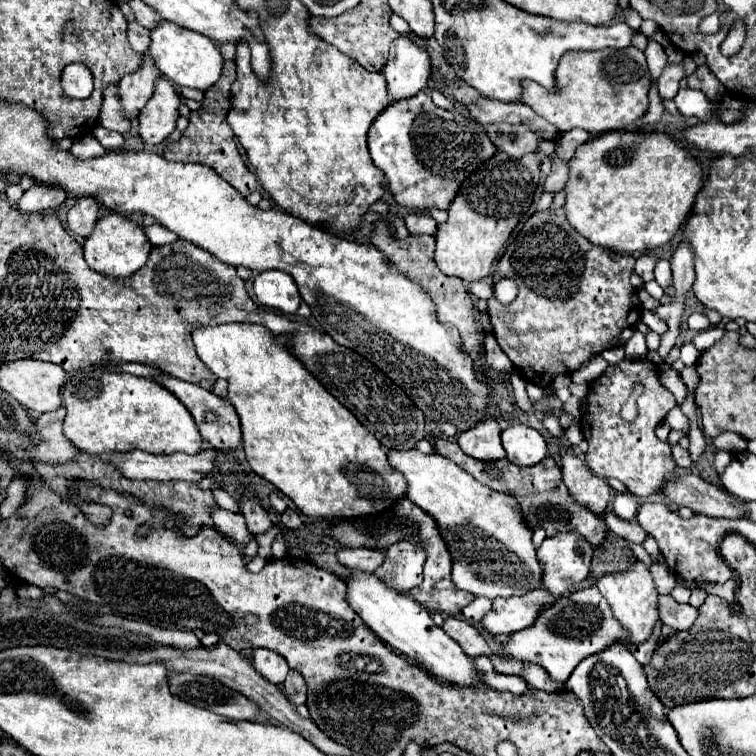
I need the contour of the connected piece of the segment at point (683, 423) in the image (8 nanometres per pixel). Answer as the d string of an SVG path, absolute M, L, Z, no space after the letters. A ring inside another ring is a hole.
M668 412L666 416L666 422L672 426L672 430L688 430L688 418L682 414L682 412Z

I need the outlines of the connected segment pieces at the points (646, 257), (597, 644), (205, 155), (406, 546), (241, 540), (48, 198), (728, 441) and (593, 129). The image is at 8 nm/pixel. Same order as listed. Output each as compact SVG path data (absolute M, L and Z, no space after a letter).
M642 254L638 256L636 260L636 266L634 266L634 272L644 280L644 282L650 282L654 280L654 266L656 266L658 258L654 254Z
M596 586L586 588L584 592L574 592L566 596L560 604L554 604L552 608L546 608L536 624L532 628L520 630L512 634L510 642L504 646L502 656L514 658L520 662L532 662L542 666L554 680L566 682L572 670L588 656L602 652L608 648L608 644L622 642L630 646L628 630L620 626L620 622L614 618L610 604L606 598L598 592Z
M228 60L228 62L224 62L224 70L222 70L220 80L204 92L204 100L202 100L200 110L190 114L190 124L184 130L182 138L178 142L166 144L162 156L166 160L188 158L188 162L206 164L206 166L214 168L234 190L238 190L240 196L248 196L252 190L258 188L258 182L256 182L256 176L242 162L242 156L240 156L236 142L234 142L234 134L226 122L226 114L230 110L230 86L234 80L236 80L236 64Z
M410 536L386 550L386 560L374 574L398 592L410 592L412 586L420 586L424 562L426 550L422 548L420 538Z
M220 506L218 508L212 508L212 518L214 518L214 524L218 526L218 530L222 534L226 534L232 542L236 544L248 544L252 540L252 534L248 532L246 528L246 522L244 522L244 516L240 514L232 514L228 510L222 510Z
M34 184L28 188L22 198L18 200L20 212L46 212L52 208L58 208L66 196L60 192L60 188L44 188L42 184Z
M724 432L720 436L714 438L714 446L720 450L728 450L728 452L738 452L738 450L746 450L746 440L734 432Z
M604 48L604 50L584 50L566 52L556 68L556 86L546 90L544 86L522 80L520 102L528 104L538 116L548 120L556 130L568 132L574 128L584 128L592 136L604 132L622 130L634 124L648 110L648 66L644 52L638 48Z

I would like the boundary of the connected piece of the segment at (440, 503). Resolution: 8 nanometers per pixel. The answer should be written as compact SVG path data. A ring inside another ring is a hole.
M390 450L388 460L398 472L406 476L408 498L436 520L436 526L440 528L440 536L442 540L446 540L446 546L452 556L452 582L460 590L494 600L498 596L502 598L524 596L530 590L542 588L542 568L536 558L536 548L532 544L532 530L524 522L520 506L510 494L500 494L496 490L482 486L468 472L464 472L460 466L456 466L450 458L442 454L428 456L418 450L408 450L408 452Z

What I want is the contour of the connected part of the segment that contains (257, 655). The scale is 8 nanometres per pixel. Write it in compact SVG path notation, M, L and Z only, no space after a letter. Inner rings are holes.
M256 648L252 652L252 662L254 662L254 668L274 684L282 684L290 670L284 656L280 656L278 652L266 650L266 648Z

